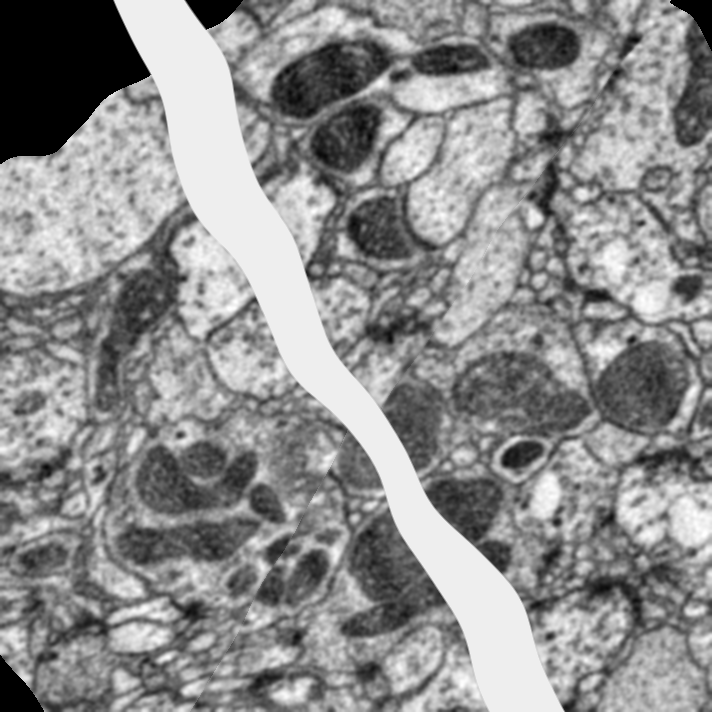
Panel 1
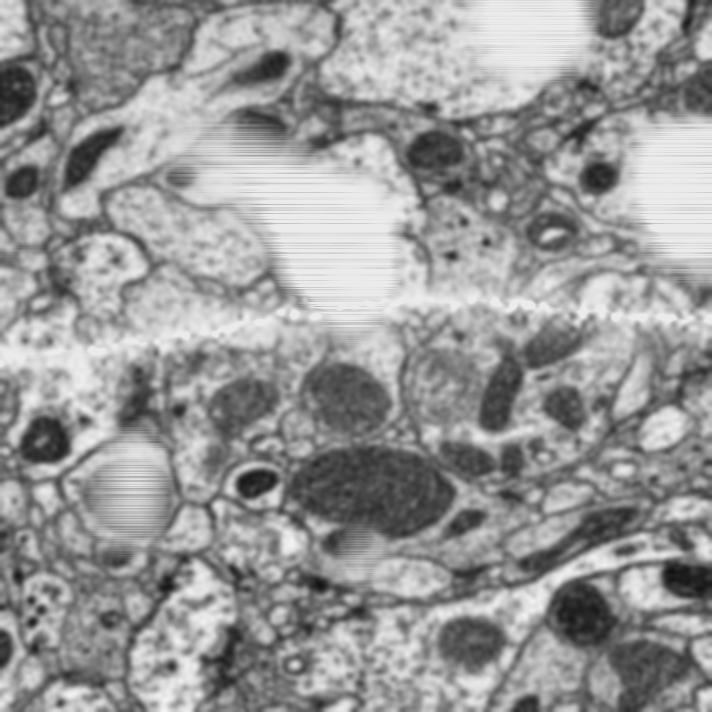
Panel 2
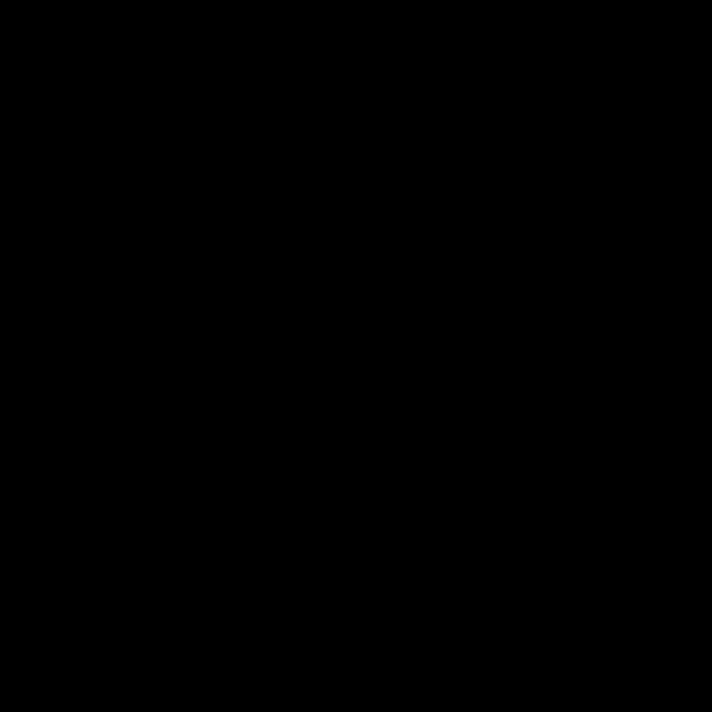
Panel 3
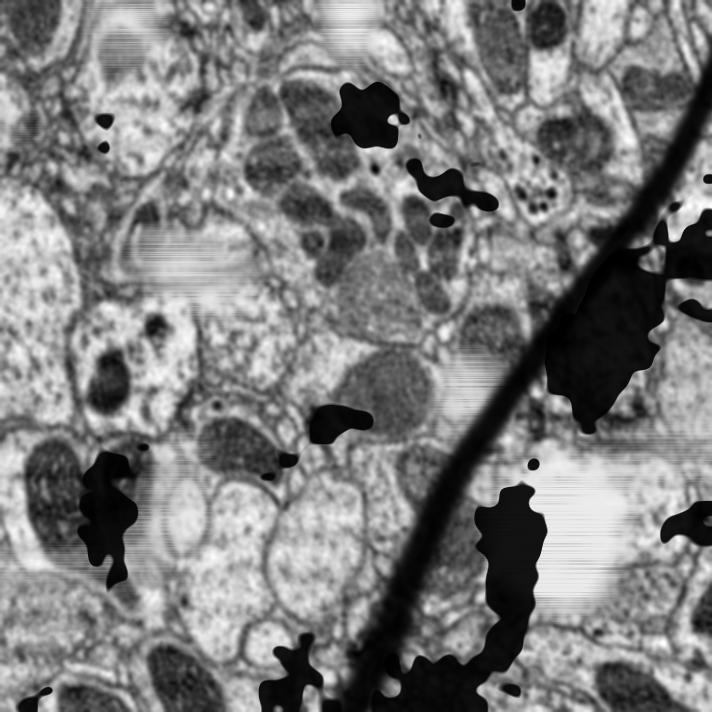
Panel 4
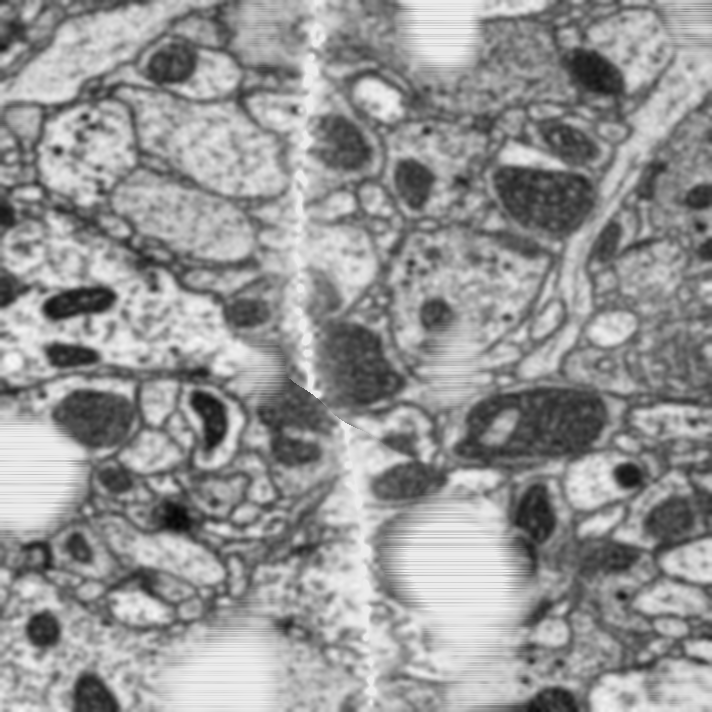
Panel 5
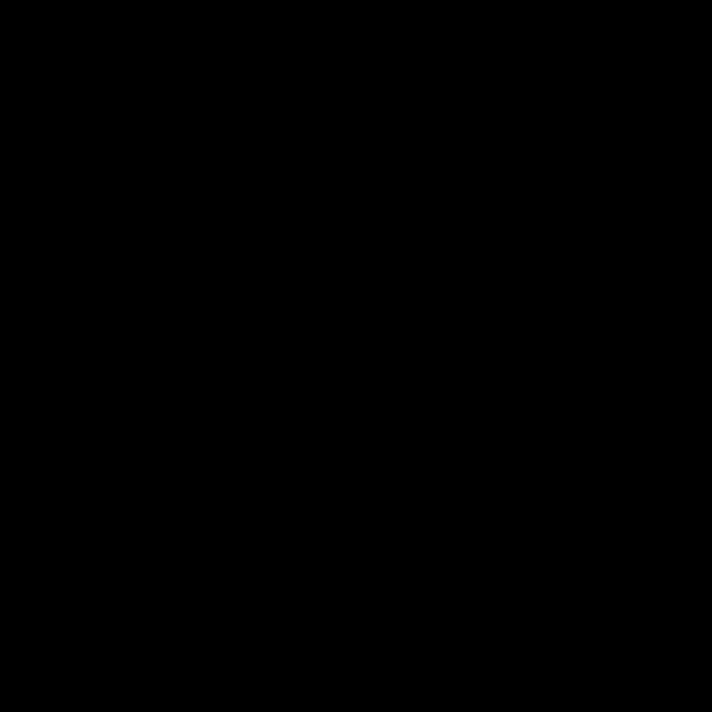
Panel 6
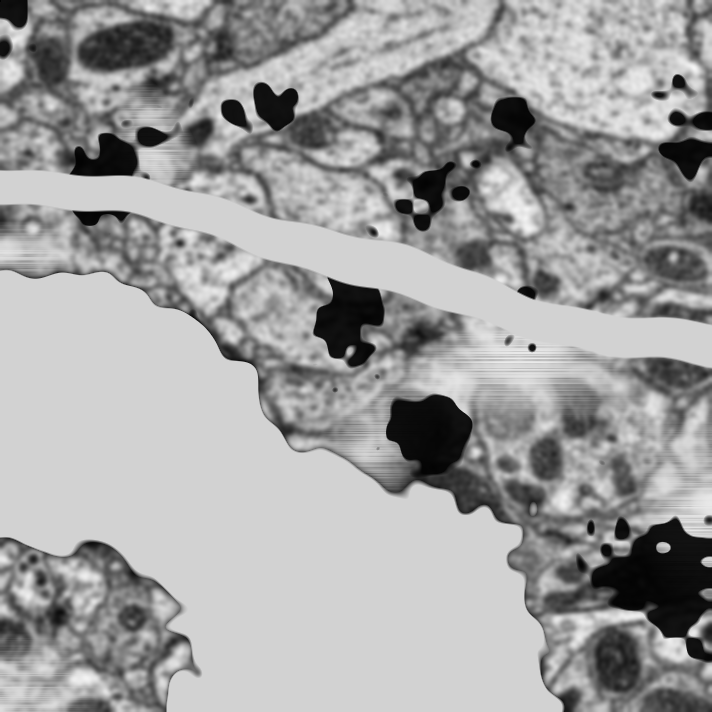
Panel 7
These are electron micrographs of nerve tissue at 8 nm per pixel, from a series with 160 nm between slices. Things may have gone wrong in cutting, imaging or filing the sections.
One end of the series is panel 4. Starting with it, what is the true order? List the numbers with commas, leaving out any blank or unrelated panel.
4, 1, 2, 7, 5

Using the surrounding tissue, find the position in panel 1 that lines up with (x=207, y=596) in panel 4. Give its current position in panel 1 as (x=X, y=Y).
(x=482, y=115)

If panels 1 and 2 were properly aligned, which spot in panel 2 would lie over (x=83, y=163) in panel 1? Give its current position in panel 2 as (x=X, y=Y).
(x=412, y=11)

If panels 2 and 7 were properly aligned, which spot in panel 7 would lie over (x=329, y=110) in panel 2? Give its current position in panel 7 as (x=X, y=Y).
(x=463, y=91)

